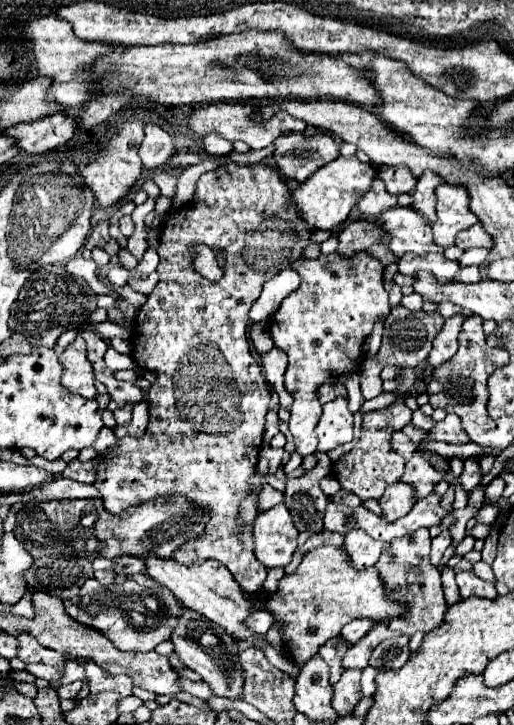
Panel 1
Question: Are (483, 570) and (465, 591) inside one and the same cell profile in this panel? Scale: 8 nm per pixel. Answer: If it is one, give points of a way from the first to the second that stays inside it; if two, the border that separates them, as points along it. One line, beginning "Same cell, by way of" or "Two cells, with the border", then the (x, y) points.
Two cells, with the border (472, 569), (473, 572), (475, 572), (475, 574), (479, 578), (481, 578), (481, 580), (489, 582), (489, 584), (493, 584), (494, 586)

